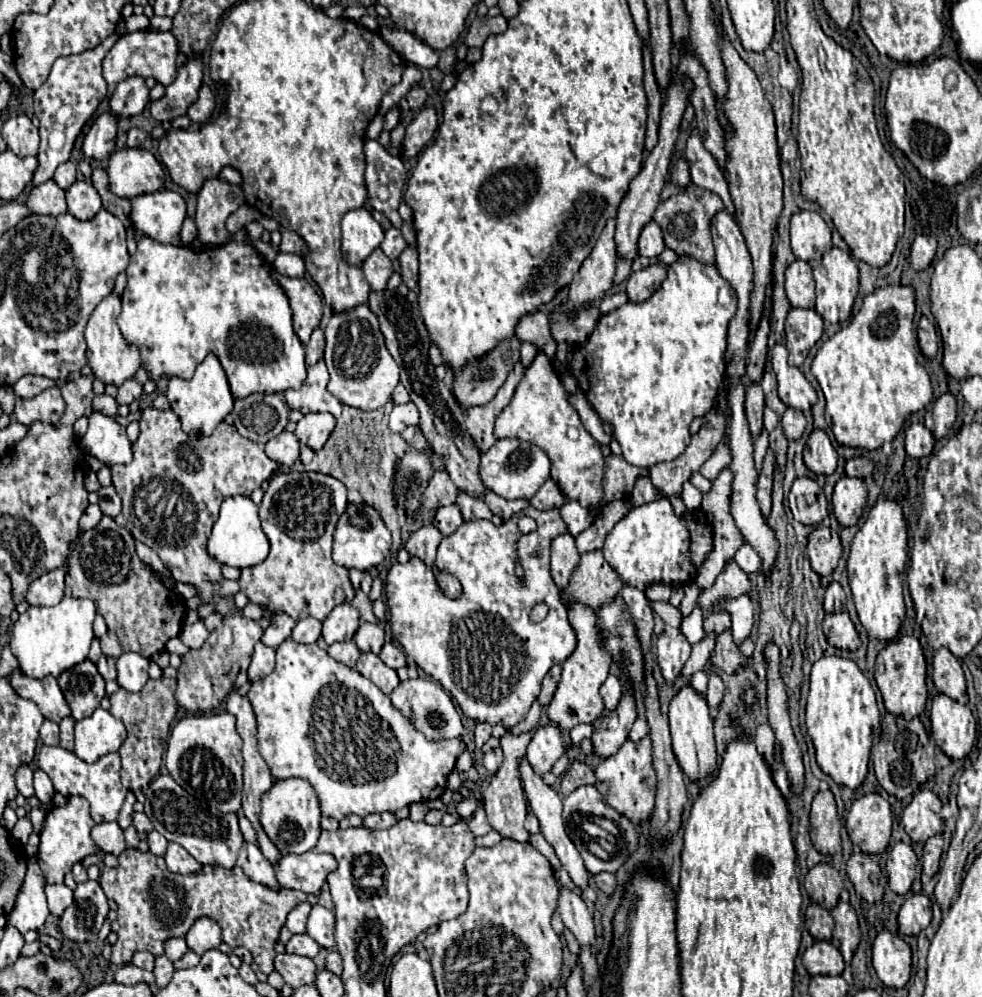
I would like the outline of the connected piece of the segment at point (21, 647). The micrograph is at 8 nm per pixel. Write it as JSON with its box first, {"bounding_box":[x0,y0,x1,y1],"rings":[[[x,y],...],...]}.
{"bounding_box":[11,597,95,679],"rings":[[[63,597],[61,603],[53,607],[29,607],[13,625],[11,631],[11,651],[19,661],[25,675],[33,679],[43,679],[45,675],[57,677],[65,669],[87,659],[89,645],[93,641],[93,619],[95,605],[91,599]]]}

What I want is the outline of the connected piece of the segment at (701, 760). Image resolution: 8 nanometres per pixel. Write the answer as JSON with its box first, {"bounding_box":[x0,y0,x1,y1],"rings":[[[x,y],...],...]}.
{"bounding_box":[669,685,717,781],"rings":[[[691,685],[681,689],[669,705],[669,725],[671,725],[671,737],[673,737],[673,753],[679,761],[679,767],[683,769],[687,781],[699,781],[703,777],[709,777],[717,769],[717,749],[715,749],[715,737],[713,737],[713,721],[709,717],[707,701],[693,691]]]}

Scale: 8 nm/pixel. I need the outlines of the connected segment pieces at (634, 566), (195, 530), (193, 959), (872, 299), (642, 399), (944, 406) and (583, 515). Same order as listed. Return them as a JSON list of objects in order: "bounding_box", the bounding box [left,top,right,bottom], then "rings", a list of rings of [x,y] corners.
[{"bounding_box":[603,499,713,591],"rings":[[[659,499],[653,503],[633,507],[607,535],[605,545],[603,545],[603,555],[605,555],[605,561],[615,569],[615,573],[619,573],[619,579],[625,585],[645,591],[653,583],[665,583],[671,587],[683,587],[683,585],[693,583],[693,579],[697,577],[697,571],[709,557],[711,549],[713,549],[713,529],[709,523],[699,521],[695,513],[677,517],[669,499]]]},{"bounding_box":[113,409,279,619],"rings":[[[143,409],[139,419],[141,435],[133,443],[133,461],[127,465],[113,465],[113,485],[123,501],[123,517],[127,519],[127,529],[131,535],[151,547],[165,567],[173,573],[175,579],[193,585],[199,591],[199,597],[213,605],[213,609],[225,619],[231,609],[233,601],[219,595],[219,583],[223,581],[221,565],[209,557],[207,553],[207,539],[211,535],[213,523],[219,517],[219,505],[229,495],[251,495],[255,489],[263,485],[263,481],[271,479],[271,475],[279,469],[279,463],[265,455],[265,447],[261,443],[253,443],[243,439],[233,425],[221,423],[215,429],[215,435],[187,435],[181,429],[179,417],[171,409]]]},{"bounding_box":[173,949,201,969],"rings":[[[189,949],[189,951],[187,951],[181,959],[177,959],[173,965],[175,965],[175,969],[187,969],[187,967],[195,967],[195,965],[199,963],[199,959],[201,959],[201,957]]]},{"bounding_box":[811,285,933,451],"rings":[[[885,285],[865,295],[859,313],[851,323],[839,329],[817,351],[811,363],[811,372],[826,400],[826,419],[833,425],[833,435],[839,445],[861,447],[867,451],[879,449],[883,441],[893,441],[905,419],[929,405],[933,397],[931,381],[923,365],[917,361],[917,335],[913,329],[915,315],[915,289],[911,285]]]},{"bounding_box":[567,255,737,467],"rings":[[[689,255],[679,257],[667,271],[665,281],[661,283],[661,287],[645,301],[635,303],[635,301],[627,301],[625,305],[621,305],[619,309],[603,315],[595,327],[595,331],[589,335],[589,339],[585,343],[581,343],[577,349],[569,349],[567,353],[567,367],[571,371],[571,375],[575,377],[579,389],[585,393],[587,401],[593,405],[593,409],[597,411],[599,419],[603,423],[609,423],[613,427],[613,437],[617,439],[617,443],[623,449],[623,457],[627,463],[637,465],[637,467],[653,467],[659,461],[671,461],[677,455],[681,455],[687,447],[687,441],[691,439],[689,435],[689,425],[695,417],[705,417],[709,413],[709,409],[713,407],[713,401],[717,397],[719,385],[723,381],[723,373],[725,373],[725,353],[727,353],[727,329],[731,319],[737,313],[737,297],[735,297],[735,289],[721,277],[719,269],[715,269],[715,263],[701,263]]]},{"bounding_box":[924,393,957,439],"rings":[[[945,393],[939,399],[935,399],[931,409],[927,410],[924,425],[933,433],[935,439],[941,439],[955,423],[955,409],[957,409],[955,397],[951,393]]]},{"bounding_box":[559,501,593,537],"rings":[[[577,501],[565,503],[559,509],[559,513],[561,513],[561,519],[565,521],[565,525],[573,537],[577,537],[581,531],[585,531],[593,523],[593,513],[585,507],[581,507]]]}]

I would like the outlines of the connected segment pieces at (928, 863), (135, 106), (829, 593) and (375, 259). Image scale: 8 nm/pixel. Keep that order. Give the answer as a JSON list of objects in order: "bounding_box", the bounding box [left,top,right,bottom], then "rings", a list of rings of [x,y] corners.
[{"bounding_box":[923,833,943,877],"rings":[[[937,833],[925,841],[925,849],[923,849],[923,873],[925,875],[933,877],[939,871],[941,853],[943,853],[943,835]]]},{"bounding_box":[109,77,149,117],"rings":[[[141,77],[121,81],[109,99],[109,111],[117,117],[133,117],[149,103],[149,89]]]},{"bounding_box":[825,581,845,613],"rings":[[[833,581],[825,591],[825,611],[833,613],[843,609],[845,609],[845,591],[837,581]]]},{"bounding_box":[361,249,393,291],"rings":[[[375,249],[361,265],[363,273],[365,273],[365,279],[369,283],[369,287],[373,291],[383,291],[387,287],[387,281],[393,273],[393,267],[391,267],[391,261],[389,257],[381,251],[381,249]]]}]

